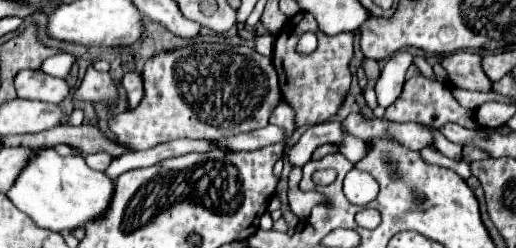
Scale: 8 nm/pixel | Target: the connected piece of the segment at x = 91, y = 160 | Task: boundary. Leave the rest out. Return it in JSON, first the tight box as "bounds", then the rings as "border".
{"bounds":[84,151,112,171],"border":[[[100,151],[100,153],[86,155],[84,159],[86,159],[86,165],[88,165],[90,169],[104,171],[104,169],[110,165],[110,161],[112,161],[112,155],[110,155],[110,153],[106,153],[106,151]]]}

